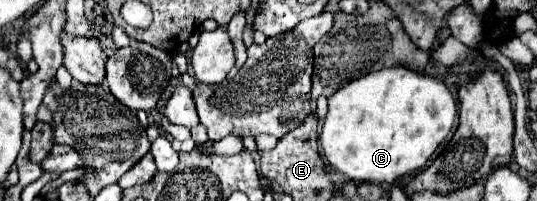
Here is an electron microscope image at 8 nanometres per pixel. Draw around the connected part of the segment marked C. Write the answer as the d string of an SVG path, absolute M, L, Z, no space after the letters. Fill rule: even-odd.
M403 66L381 68L339 88L329 98L329 112L321 128L323 156L333 170L339 170L355 182L391 184L397 178L421 170L427 164L439 144L449 136L455 124L455 116L457 102L443 80L407 70Z

